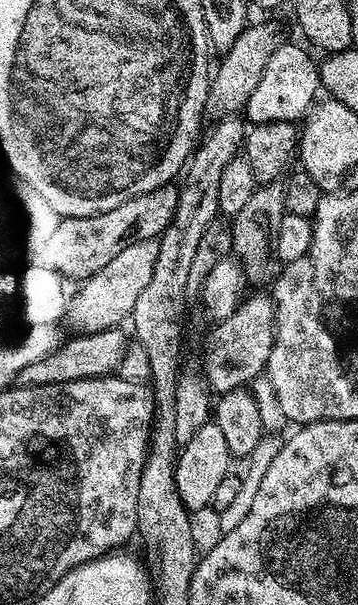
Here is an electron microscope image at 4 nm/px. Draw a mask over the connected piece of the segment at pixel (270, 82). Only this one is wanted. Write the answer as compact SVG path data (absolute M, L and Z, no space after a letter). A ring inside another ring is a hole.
M283 43L272 59L268 59L268 67L264 67L264 75L260 75L260 83L256 83L256 91L252 91L244 110L245 120L250 125L285 121L298 123L315 104L317 93L320 93L320 69L316 61L314 65L313 59L305 53L307 50L299 45Z

